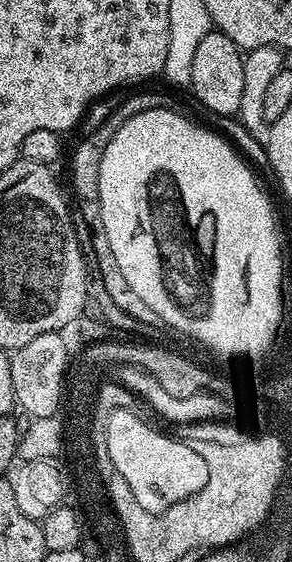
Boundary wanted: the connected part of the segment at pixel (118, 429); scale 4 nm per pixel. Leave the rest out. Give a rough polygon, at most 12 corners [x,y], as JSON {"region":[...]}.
{"region":[[132,409],[105,428],[114,471],[152,514],[207,484],[200,449]]}

